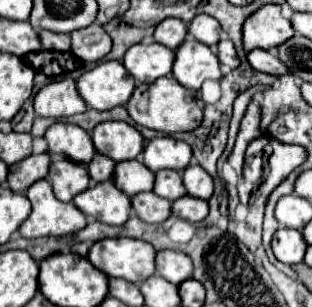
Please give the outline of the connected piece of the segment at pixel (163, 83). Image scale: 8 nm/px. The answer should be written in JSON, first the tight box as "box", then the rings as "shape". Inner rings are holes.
{"box":[127,75,203,135],"shape":[[[173,75],[161,77],[149,85],[139,85],[127,103],[127,111],[137,125],[149,127],[159,133],[169,133],[169,135],[179,131],[193,131],[203,121],[203,109],[197,107],[195,91],[183,87]]]}

